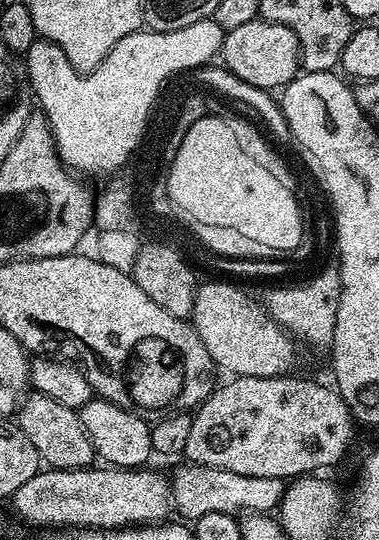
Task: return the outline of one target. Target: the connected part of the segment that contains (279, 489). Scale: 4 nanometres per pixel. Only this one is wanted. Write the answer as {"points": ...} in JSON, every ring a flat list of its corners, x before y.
{"points":[[184,464,184,467,171,475,171,505,175,513,180,513,179,517,184,520,195,520,206,516,206,512,222,512,240,516,243,514,265,514,275,511,279,507,280,501,284,499,286,489,285,483,278,479,267,479,261,476,244,476,236,472,224,471,222,468,198,466,193,464]]}

